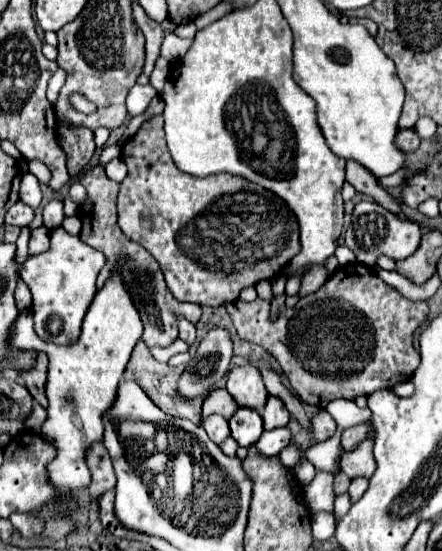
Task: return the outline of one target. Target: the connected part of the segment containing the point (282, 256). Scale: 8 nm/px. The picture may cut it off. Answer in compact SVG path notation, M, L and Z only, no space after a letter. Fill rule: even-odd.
M162 115L146 121L140 131L124 143L122 155L128 165L128 175L118 191L118 227L128 239L140 243L154 255L162 267L170 293L178 301L220 307L224 301L238 299L244 287L270 279L270 265L272 279L278 277L290 259L300 253L298 221L280 197L244 177L214 173L200 179L178 171L168 155Z

